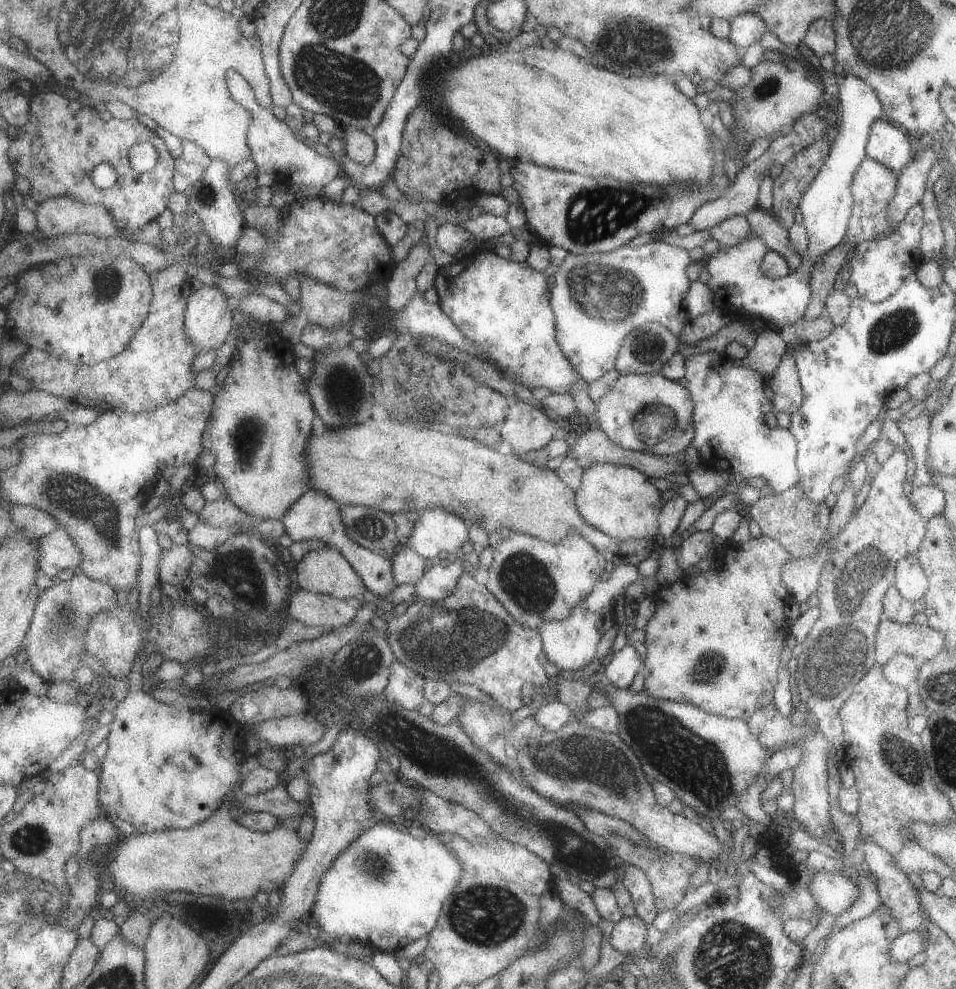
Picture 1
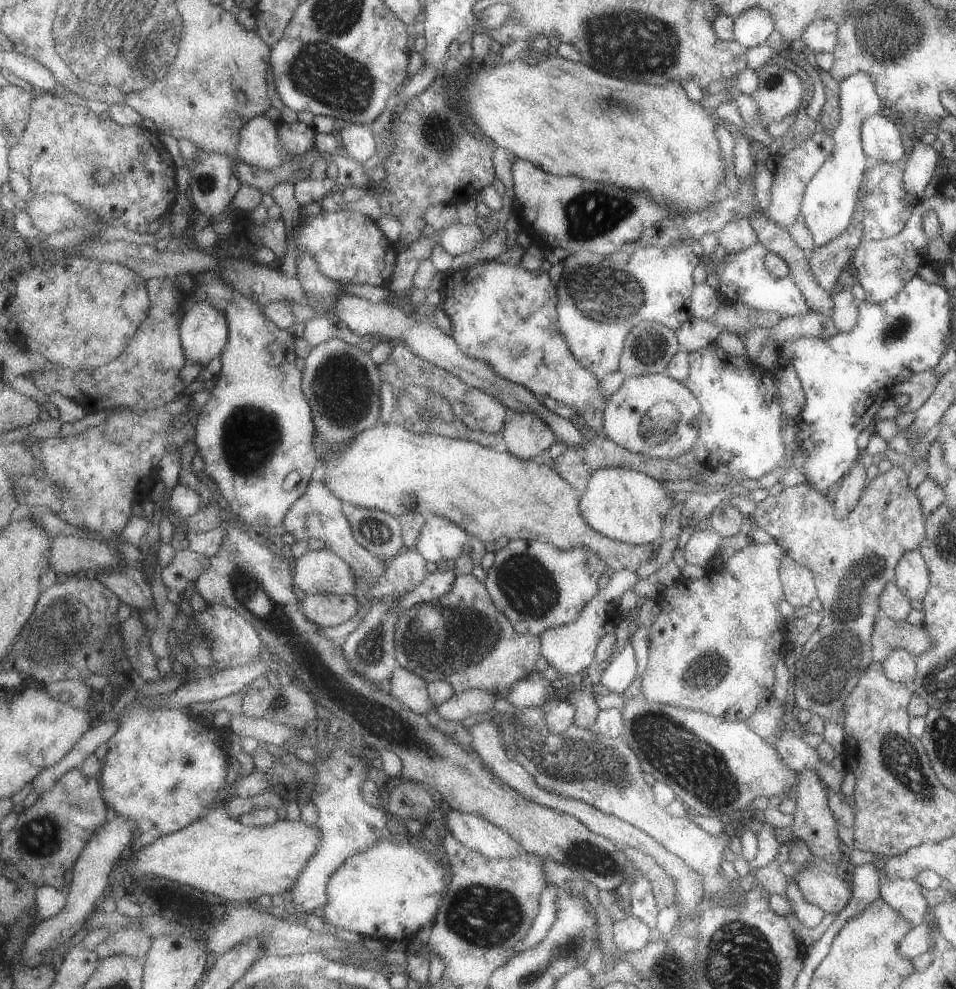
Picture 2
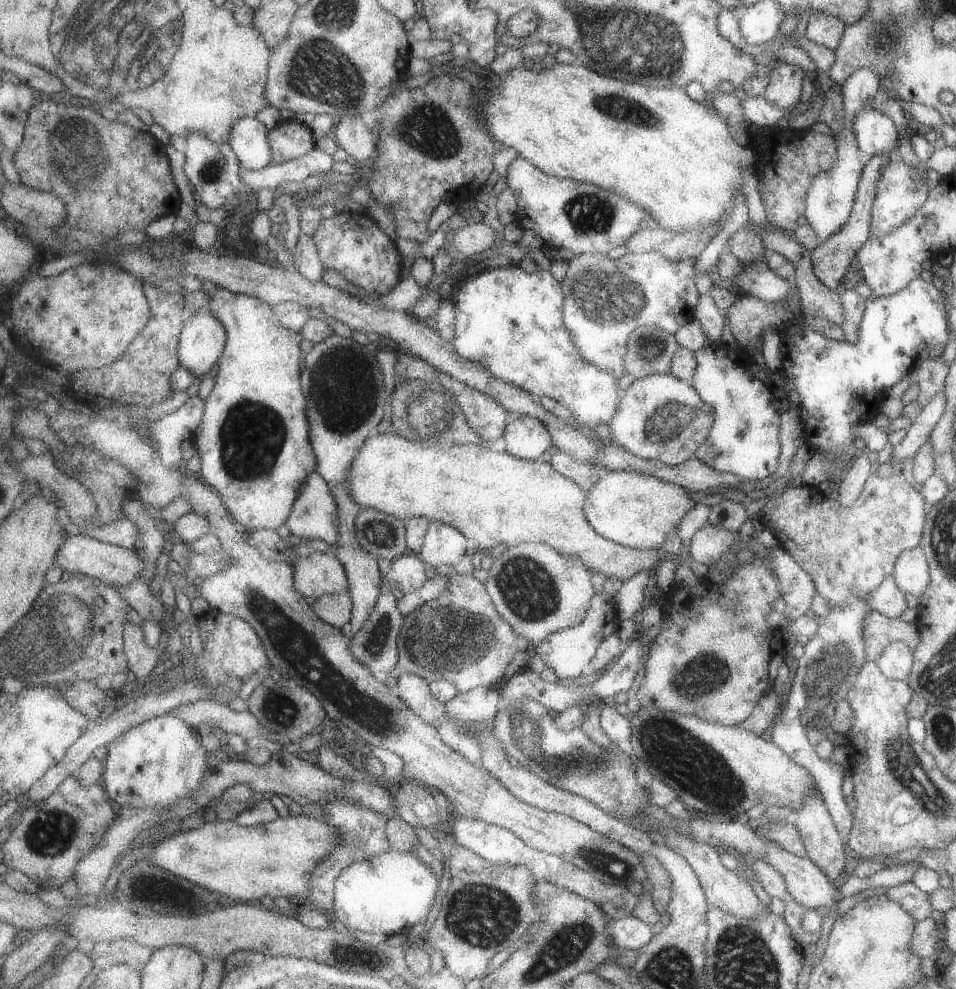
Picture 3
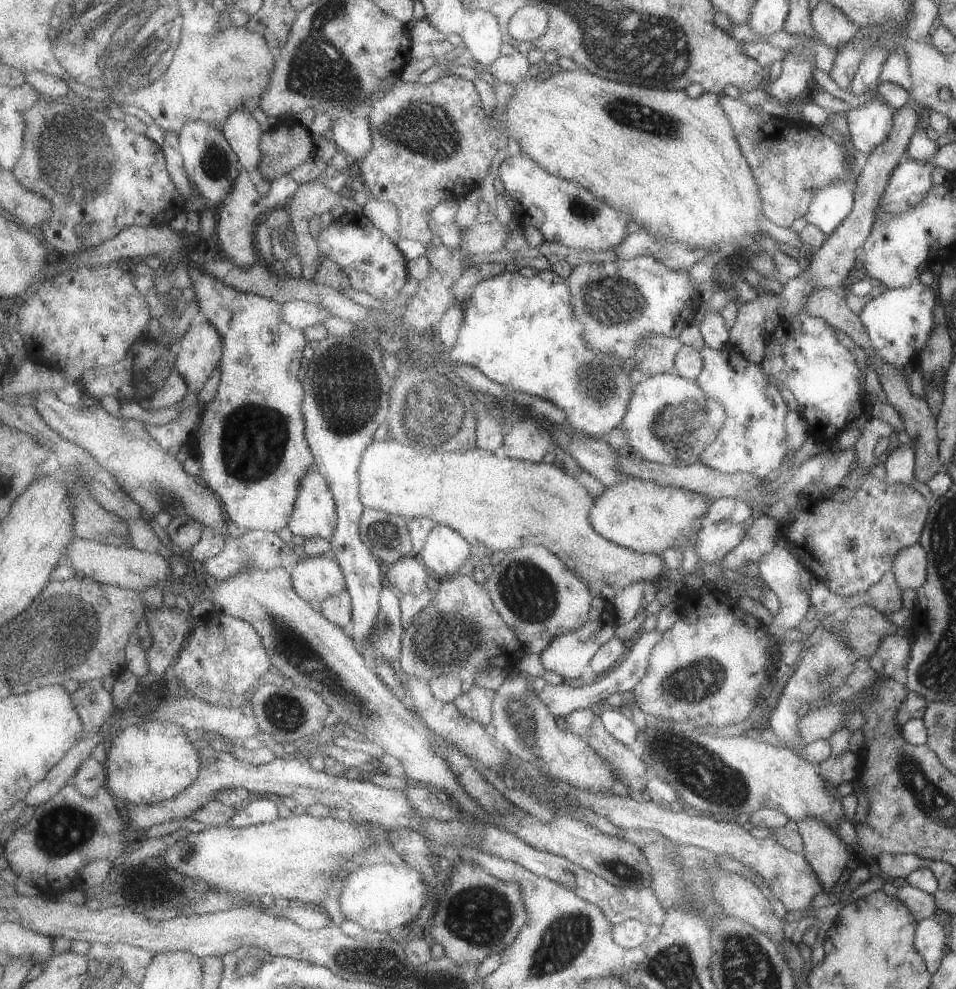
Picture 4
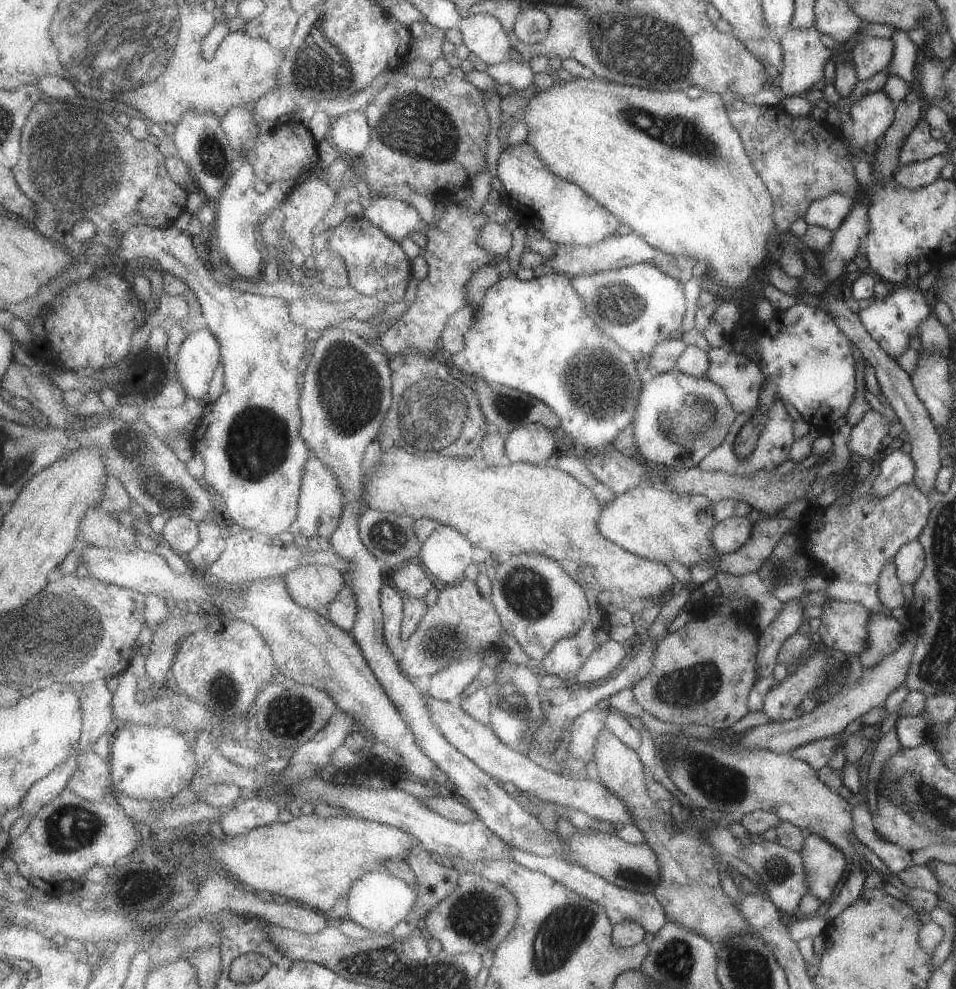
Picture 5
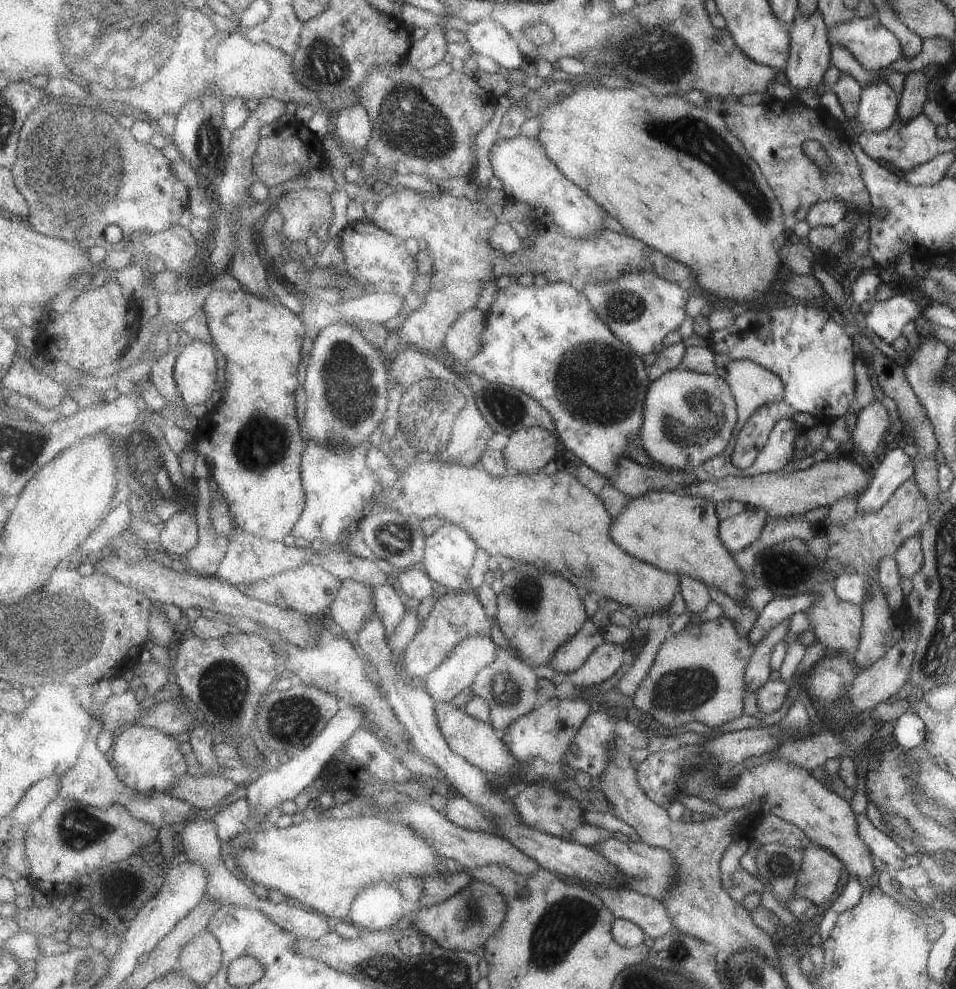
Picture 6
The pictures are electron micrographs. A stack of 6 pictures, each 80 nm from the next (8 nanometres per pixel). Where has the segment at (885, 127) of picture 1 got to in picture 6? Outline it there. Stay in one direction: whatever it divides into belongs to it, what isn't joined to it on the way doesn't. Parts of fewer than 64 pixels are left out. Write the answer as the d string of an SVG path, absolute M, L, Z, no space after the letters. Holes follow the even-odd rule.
M882 80L865 85L860 90L857 113L854 116L856 132L878 133L896 120L899 93Z

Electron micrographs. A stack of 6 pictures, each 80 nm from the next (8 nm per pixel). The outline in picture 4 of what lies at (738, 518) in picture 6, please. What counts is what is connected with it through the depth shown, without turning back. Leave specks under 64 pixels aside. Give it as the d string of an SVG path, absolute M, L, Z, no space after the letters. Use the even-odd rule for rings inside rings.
M707 522L696 533L693 547L700 561L717 564L744 542L746 532L747 528L743 522L741 524Z

